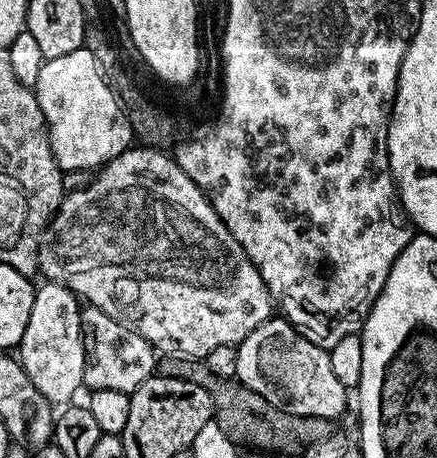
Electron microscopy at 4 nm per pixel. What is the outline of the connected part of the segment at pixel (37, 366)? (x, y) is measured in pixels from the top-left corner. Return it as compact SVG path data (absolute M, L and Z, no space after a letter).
M55 281L39 284L34 290L32 316L28 318L24 339L16 350L24 371L28 371L28 379L36 383L36 391L55 407L73 402L74 392L83 388L86 352L82 338L82 310L80 299L67 285Z

